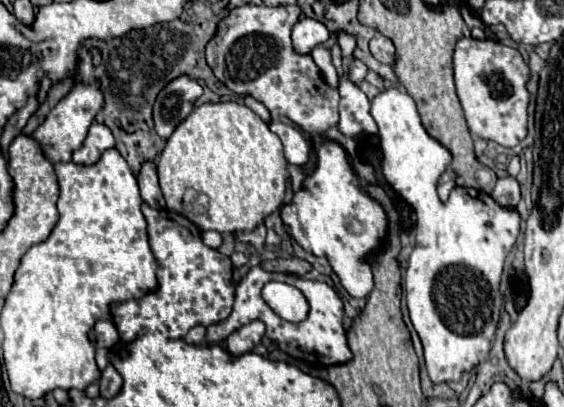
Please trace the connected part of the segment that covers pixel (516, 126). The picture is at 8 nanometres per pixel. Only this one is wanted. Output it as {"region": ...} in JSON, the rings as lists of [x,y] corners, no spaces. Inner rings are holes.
{"region":[[[469,37],[469,39],[461,39],[457,43],[453,67],[455,67],[457,95],[463,105],[469,131],[475,137],[495,141],[503,147],[515,147],[527,135],[529,93],[525,89],[525,83],[529,77],[529,67],[523,61],[521,53],[517,49],[505,47],[491,39],[477,41],[477,39]],[[495,79],[503,81],[511,89],[509,97],[493,97]]]}

